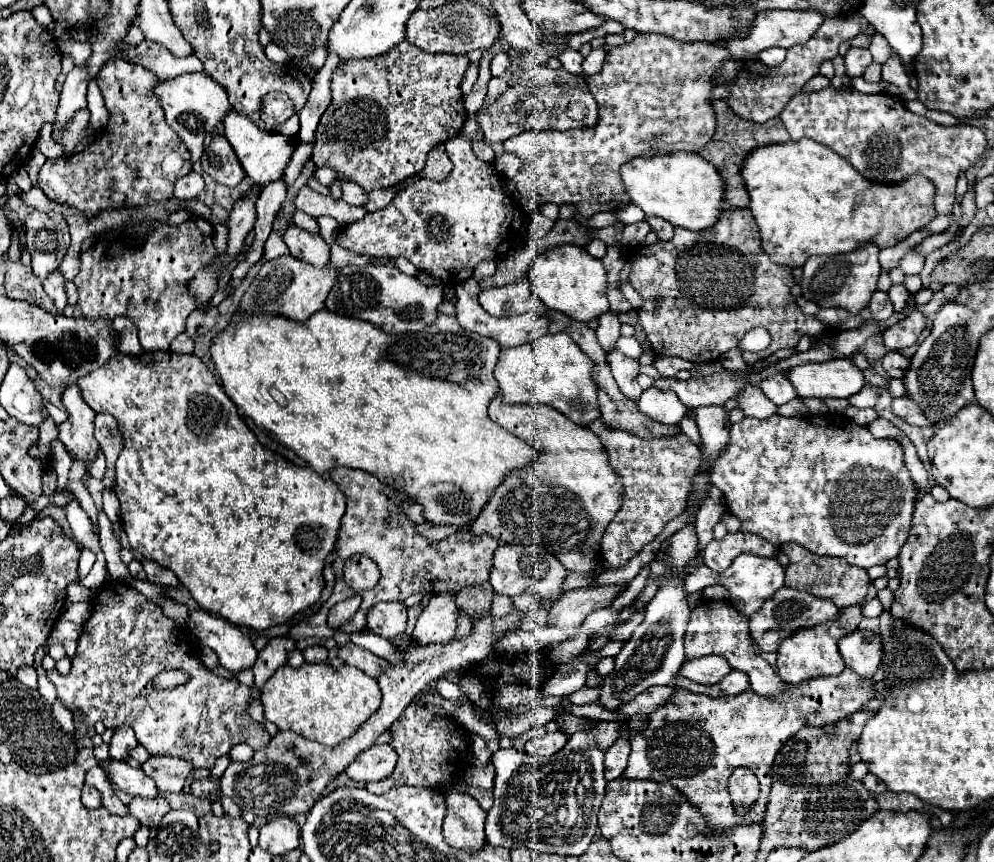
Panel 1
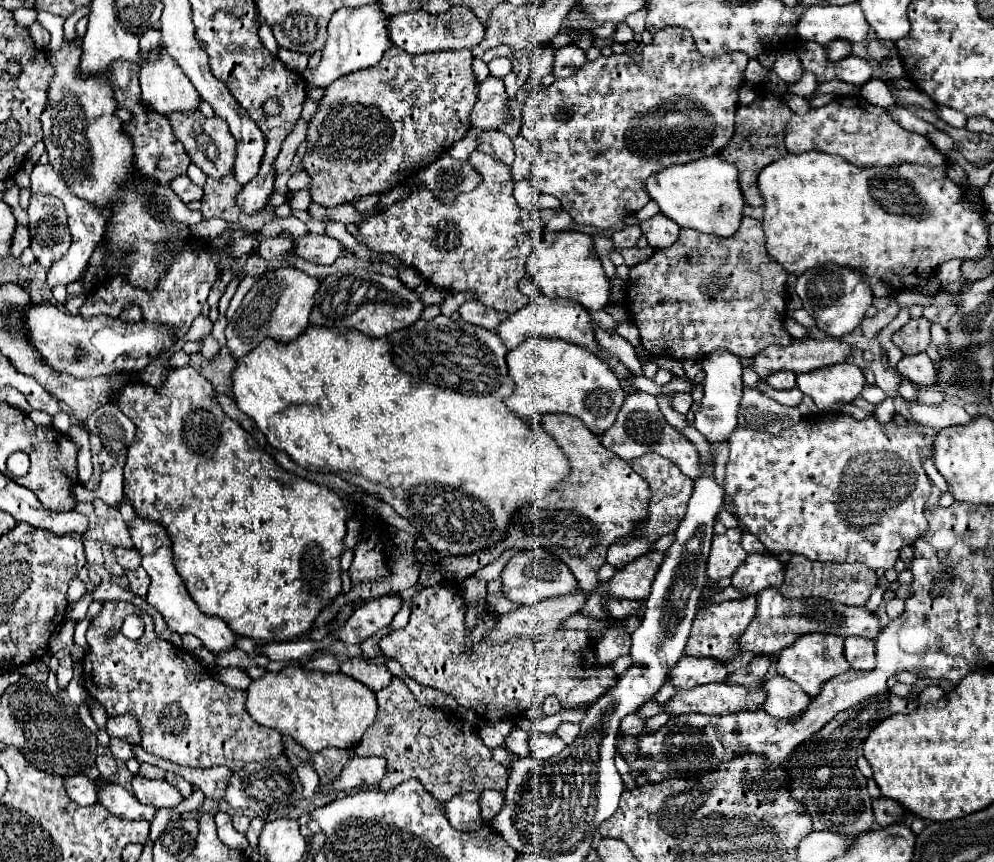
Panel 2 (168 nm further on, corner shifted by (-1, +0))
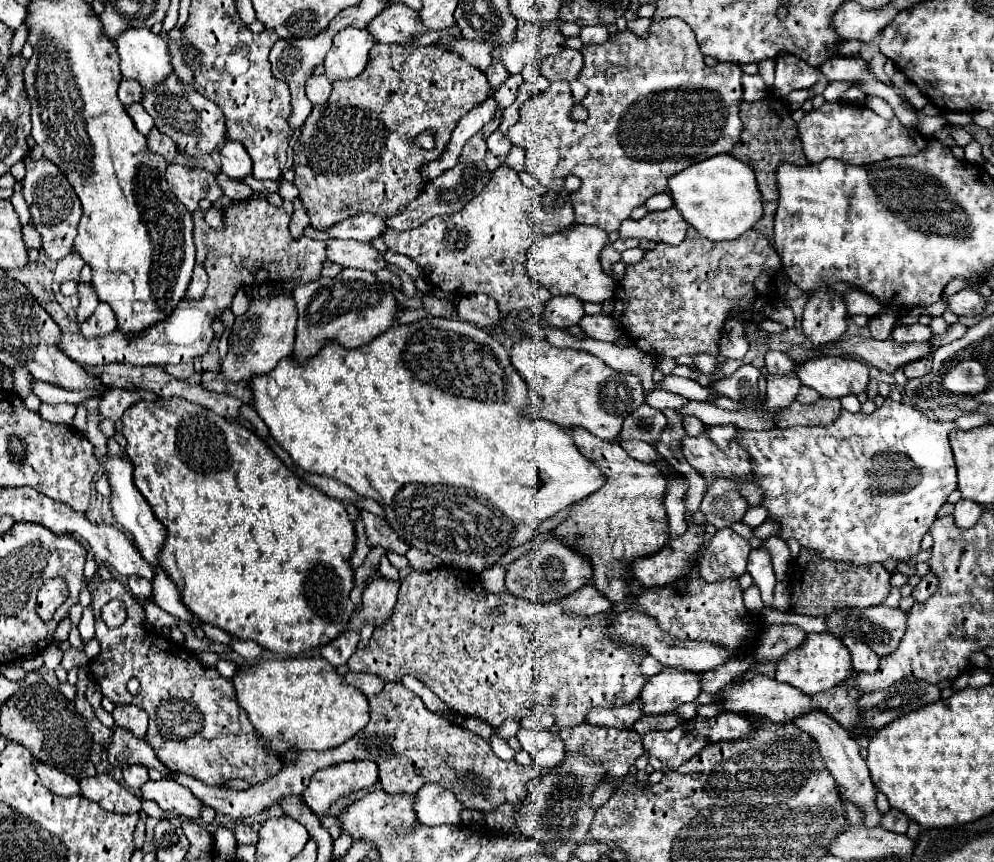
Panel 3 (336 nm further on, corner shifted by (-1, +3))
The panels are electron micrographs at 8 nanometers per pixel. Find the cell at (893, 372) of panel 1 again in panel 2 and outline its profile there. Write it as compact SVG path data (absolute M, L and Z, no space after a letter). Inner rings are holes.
M925 352L903 356L903 360L897 364L897 370L901 376L909 378L917 386L931 386L935 382L935 364Z

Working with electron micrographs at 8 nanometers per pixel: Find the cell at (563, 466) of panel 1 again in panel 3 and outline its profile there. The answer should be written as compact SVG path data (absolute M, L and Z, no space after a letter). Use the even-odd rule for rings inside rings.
M583 427L569 429L569 435L583 457L587 457L605 475L605 485L573 503L569 517L553 529L553 539L571 547L583 557L589 557L593 575L601 575L603 597L617 605L625 597L625 575L631 575L629 565L637 557L647 557L667 543L667 515L663 495L667 481L655 465L631 459L617 441L595 439Z

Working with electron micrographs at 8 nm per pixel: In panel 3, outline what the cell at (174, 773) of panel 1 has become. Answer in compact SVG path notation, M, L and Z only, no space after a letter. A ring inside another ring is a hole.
M131 765L131 767L123 769L123 781L125 781L125 785L139 789L145 781L149 781L149 773L143 765Z

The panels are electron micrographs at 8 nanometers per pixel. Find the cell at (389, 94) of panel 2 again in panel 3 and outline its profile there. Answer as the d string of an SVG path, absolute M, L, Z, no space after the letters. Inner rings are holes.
M377 43L371 49L365 71L353 79L335 81L327 103L313 107L307 123L301 129L301 137L295 143L293 183L299 189L299 199L307 209L311 225L325 229L359 211L379 213L385 219L395 215L395 211L401 211L425 185L419 175L419 167L443 153L453 129L457 127L457 121L487 97L489 87L485 73L441 45L401 47ZM425 131L431 131L435 139L435 147L429 151L417 147L413 141Z

